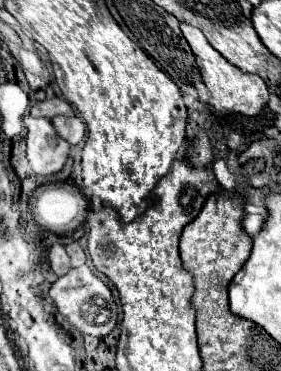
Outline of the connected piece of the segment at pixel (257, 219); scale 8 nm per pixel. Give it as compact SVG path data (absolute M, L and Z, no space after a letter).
M249 214L245 220L243 220L243 230L249 234L249 236L255 236L263 230L263 224L265 224L265 216L261 214Z

